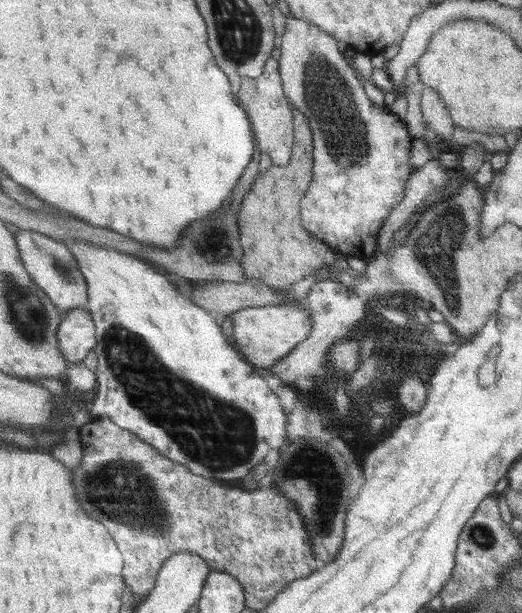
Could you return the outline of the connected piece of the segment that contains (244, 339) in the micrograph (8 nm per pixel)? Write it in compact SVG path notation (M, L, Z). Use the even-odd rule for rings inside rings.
M266 305L243 308L231 315L237 345L235 347L250 364L256 367L271 368L286 358L295 347L309 338L313 331L311 315L299 305Z

